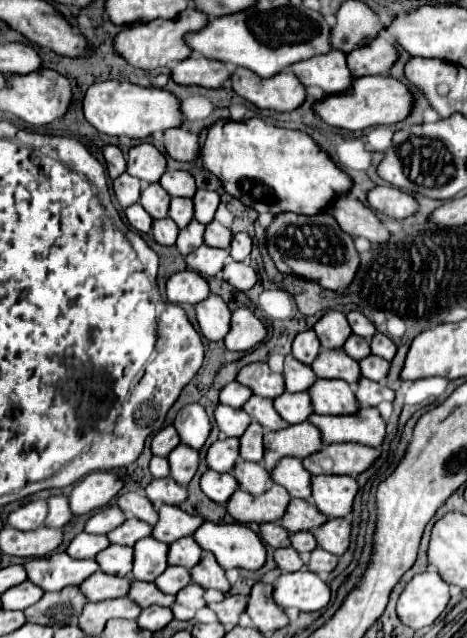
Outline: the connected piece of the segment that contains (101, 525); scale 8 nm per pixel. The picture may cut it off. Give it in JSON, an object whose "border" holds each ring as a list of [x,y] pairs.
{"border":[[[106,505],[86,521],[84,531],[86,533],[94,533],[94,535],[106,535],[108,531],[116,529],[124,519],[126,519],[126,515],[118,507]]]}

